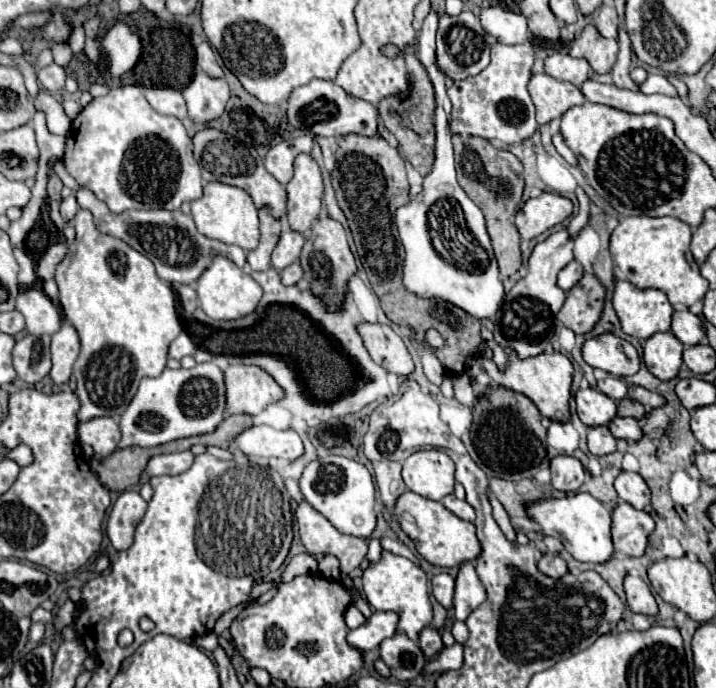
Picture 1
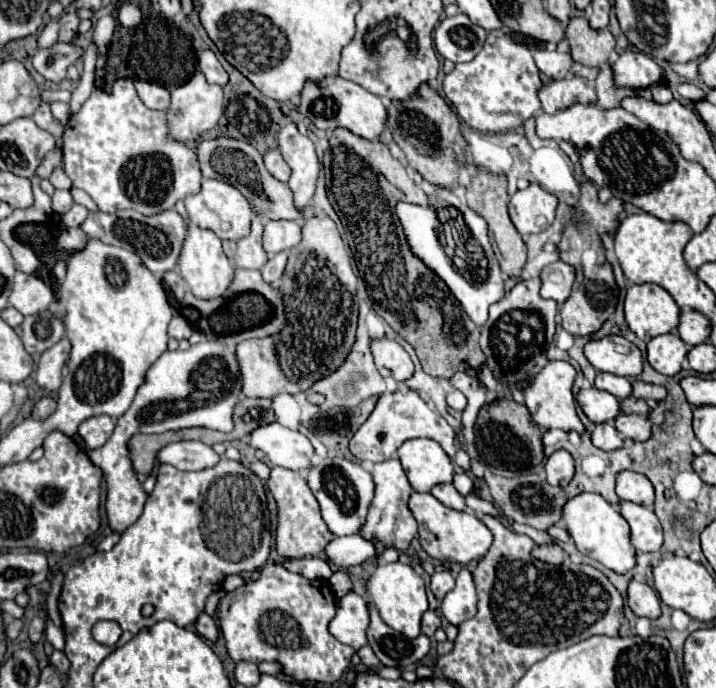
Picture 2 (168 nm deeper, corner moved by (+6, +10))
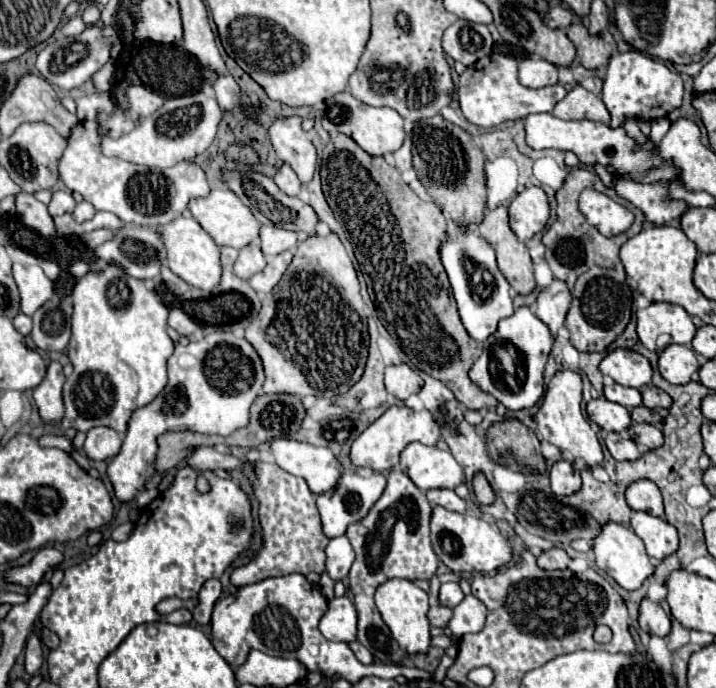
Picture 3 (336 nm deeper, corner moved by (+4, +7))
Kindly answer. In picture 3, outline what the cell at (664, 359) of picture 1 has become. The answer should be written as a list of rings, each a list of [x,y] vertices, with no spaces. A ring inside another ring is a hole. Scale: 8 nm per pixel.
[[[667,345],[667,349],[659,353],[659,373],[669,383],[685,385],[697,369],[699,361],[691,345]]]

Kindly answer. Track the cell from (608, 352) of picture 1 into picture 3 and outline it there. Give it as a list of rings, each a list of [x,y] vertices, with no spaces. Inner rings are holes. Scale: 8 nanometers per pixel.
[[[613,349],[605,355],[605,359],[599,363],[599,369],[603,375],[611,377],[619,385],[627,387],[645,387],[651,383],[651,365],[649,361],[629,349]]]

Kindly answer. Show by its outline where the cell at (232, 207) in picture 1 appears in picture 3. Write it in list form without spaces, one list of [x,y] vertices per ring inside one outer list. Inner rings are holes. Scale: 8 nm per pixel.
[[[217,187],[211,189],[211,193],[207,197],[199,197],[199,199],[191,199],[189,201],[189,211],[191,215],[199,221],[199,225],[215,239],[215,243],[219,247],[229,245],[235,249],[241,249],[245,245],[249,245],[251,241],[257,241],[259,237],[259,229],[261,223],[253,217],[253,213],[241,203],[241,199],[229,191],[227,187]]]

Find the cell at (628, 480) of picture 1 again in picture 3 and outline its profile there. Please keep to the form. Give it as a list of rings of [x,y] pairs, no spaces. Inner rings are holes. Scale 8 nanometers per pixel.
[[[641,479],[641,481],[631,483],[625,491],[625,497],[627,497],[627,505],[635,511],[645,511],[645,513],[655,515],[655,517],[663,515],[661,493],[653,481]]]

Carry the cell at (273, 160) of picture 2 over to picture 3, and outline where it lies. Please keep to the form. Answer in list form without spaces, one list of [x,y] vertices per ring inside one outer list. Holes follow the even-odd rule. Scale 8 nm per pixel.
[[[281,165],[279,169],[277,169],[277,173],[275,173],[275,183],[277,183],[277,187],[283,191],[283,193],[287,193],[287,195],[299,195],[301,193],[301,181],[299,181],[299,177],[295,175],[295,171],[289,167],[289,165]]]

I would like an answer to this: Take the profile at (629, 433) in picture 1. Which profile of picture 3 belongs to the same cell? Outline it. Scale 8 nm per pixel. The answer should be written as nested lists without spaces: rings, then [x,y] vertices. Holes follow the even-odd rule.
[[[635,423],[627,429],[627,435],[637,443],[647,449],[657,449],[663,445],[663,433],[651,423]]]

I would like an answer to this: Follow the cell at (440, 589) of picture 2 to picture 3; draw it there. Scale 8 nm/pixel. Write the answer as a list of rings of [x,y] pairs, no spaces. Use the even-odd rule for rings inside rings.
[[[443,583],[441,589],[439,589],[439,601],[445,605],[445,607],[455,607],[457,603],[461,603],[463,599],[463,591],[459,589],[457,583]]]

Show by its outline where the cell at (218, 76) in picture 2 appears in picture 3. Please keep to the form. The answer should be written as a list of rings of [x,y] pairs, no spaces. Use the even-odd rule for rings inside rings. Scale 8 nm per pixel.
[[[229,73],[215,79],[213,91],[215,91],[217,101],[219,101],[219,105],[221,105],[223,111],[229,111],[229,109],[235,107],[235,103],[237,103],[237,93],[239,93],[239,85],[235,83],[235,79],[233,79]]]

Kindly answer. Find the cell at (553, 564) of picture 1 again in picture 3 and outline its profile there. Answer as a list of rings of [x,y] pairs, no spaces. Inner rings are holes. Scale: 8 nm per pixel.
[[[553,547],[537,557],[537,565],[541,569],[565,569],[569,565],[569,555],[561,547]]]

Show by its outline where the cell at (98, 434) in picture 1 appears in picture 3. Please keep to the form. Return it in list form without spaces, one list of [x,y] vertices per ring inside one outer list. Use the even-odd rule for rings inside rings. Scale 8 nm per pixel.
[[[93,427],[87,431],[83,451],[93,461],[107,461],[119,451],[119,447],[121,447],[119,433],[115,433],[111,427]]]

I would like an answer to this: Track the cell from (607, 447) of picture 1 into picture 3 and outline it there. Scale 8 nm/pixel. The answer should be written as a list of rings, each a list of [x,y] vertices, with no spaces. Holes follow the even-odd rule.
[[[609,433],[607,437],[605,437],[605,445],[607,445],[607,449],[609,449],[609,453],[617,459],[617,461],[633,461],[633,459],[639,459],[639,449],[637,449],[637,445],[631,441],[631,439],[627,439],[627,437],[623,437],[621,433]]]

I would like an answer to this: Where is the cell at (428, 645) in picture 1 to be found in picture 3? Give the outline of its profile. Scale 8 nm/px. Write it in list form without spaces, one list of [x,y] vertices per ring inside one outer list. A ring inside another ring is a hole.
[[[437,605],[437,607],[431,607],[431,609],[429,609],[427,619],[429,619],[431,627],[447,627],[447,623],[449,623],[451,615],[453,615],[453,611],[451,611],[449,607]]]

